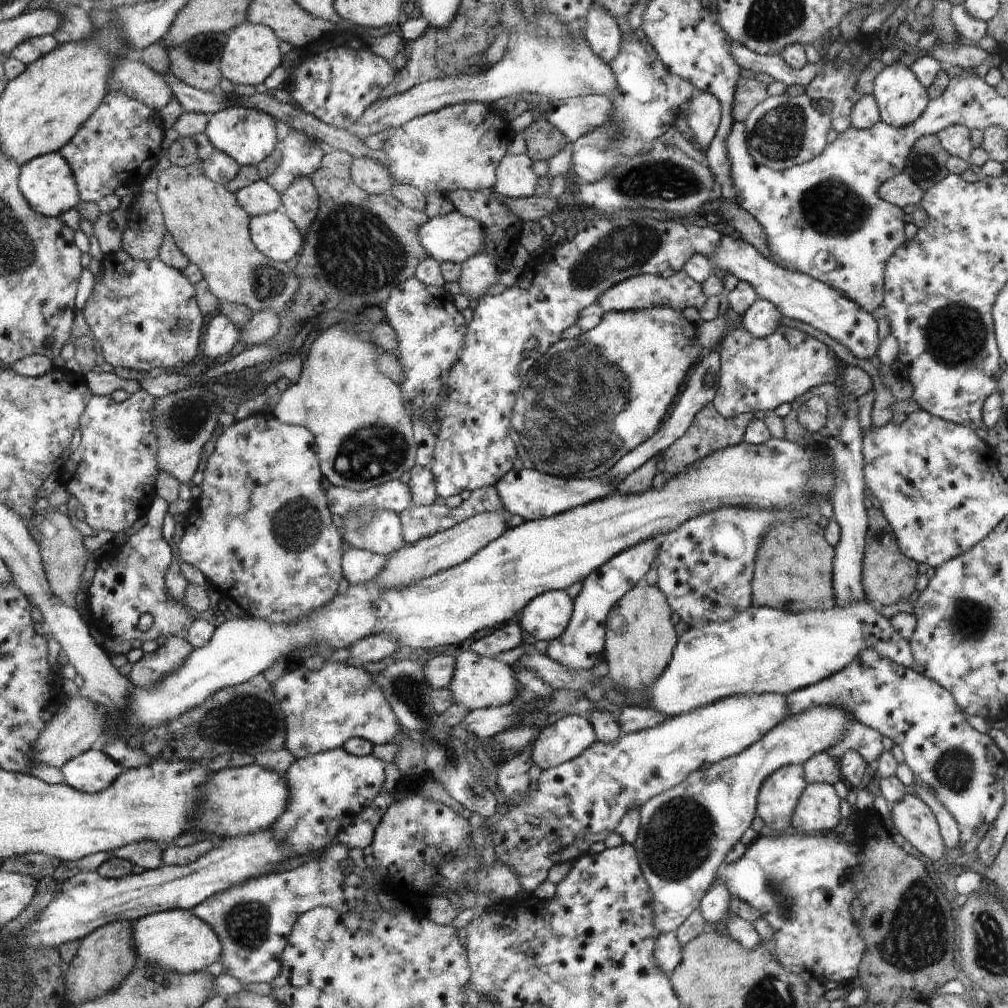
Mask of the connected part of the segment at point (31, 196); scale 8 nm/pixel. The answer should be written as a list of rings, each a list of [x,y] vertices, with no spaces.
[[[59,152],[34,158],[29,164],[24,165],[22,167],[20,186],[22,194],[25,194],[30,206],[42,216],[59,218],[64,212],[75,209],[80,202],[73,170],[70,170],[66,159]]]

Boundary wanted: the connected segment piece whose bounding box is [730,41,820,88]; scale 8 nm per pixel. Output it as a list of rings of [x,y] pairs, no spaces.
[[[733,41],[730,42],[730,54],[732,54],[732,58],[736,60],[738,66],[749,69],[754,73],[766,73],[774,81],[782,82],[788,86],[797,85],[806,88],[820,72],[818,63],[807,63],[802,69],[790,68],[781,56],[760,55]]]

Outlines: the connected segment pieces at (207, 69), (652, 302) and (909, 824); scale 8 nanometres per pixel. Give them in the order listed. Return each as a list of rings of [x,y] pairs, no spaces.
[[[212,33],[168,48],[169,73],[190,87],[213,93],[214,86],[222,80],[220,58],[224,44],[226,33]]]
[[[685,270],[672,274],[669,278],[657,275],[637,275],[628,278],[626,281],[614,286],[612,289],[606,290],[598,298],[598,304],[602,306],[605,313],[618,312],[636,312],[640,310],[650,310],[650,308],[672,308],[672,310],[682,311],[685,308],[696,308],[701,310],[706,304],[706,296],[702,292],[702,284],[698,284],[686,275]]]
[[[906,796],[890,806],[895,829],[920,854],[938,861],[945,856],[945,842],[933,811],[917,796]]]

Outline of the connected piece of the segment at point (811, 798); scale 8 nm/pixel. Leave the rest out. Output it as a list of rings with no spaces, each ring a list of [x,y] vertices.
[[[811,783],[794,812],[793,826],[801,835],[832,830],[840,822],[840,798],[830,784]]]

